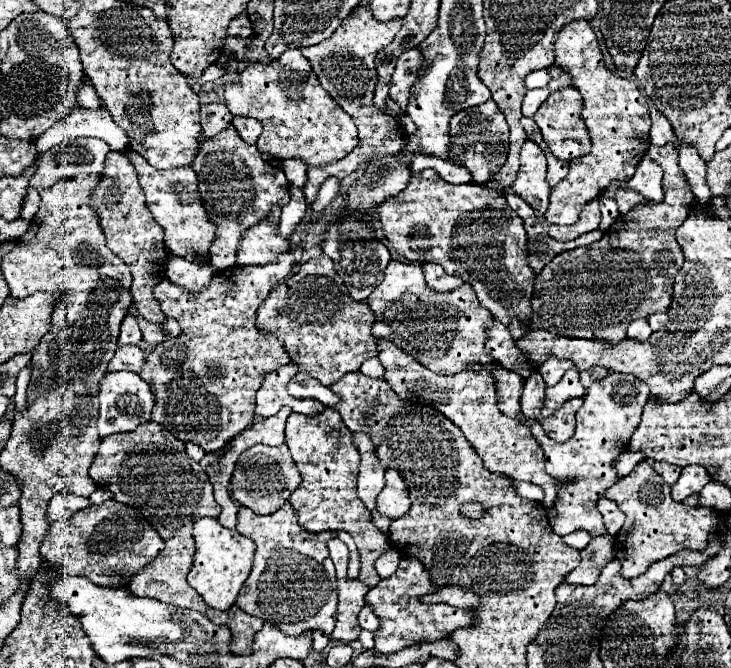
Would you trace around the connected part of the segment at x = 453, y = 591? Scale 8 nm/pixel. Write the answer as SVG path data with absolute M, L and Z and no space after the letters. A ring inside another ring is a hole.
M442 588L438 592L422 596L422 600L426 604L444 602L444 604L450 604L456 608L470 608L470 606L478 604L478 596L474 596L472 590L464 590L464 588Z

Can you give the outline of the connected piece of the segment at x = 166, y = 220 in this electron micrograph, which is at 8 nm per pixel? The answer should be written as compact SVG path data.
M126 148L124 150L126 156L132 160L138 178L140 178L140 186L144 188L146 194L146 204L148 210L152 212L152 216L156 218L156 222L164 228L164 244L166 248L176 254L182 256L190 262L196 264L208 264L208 248L210 242L214 238L214 224L208 220L206 210L200 202L198 196L198 178L194 174L194 170L188 168L170 168L170 170L156 170L152 166L148 166L148 162L144 158L140 158L138 152Z

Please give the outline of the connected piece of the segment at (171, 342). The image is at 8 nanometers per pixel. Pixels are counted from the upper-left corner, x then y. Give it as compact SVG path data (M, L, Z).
M288 252L282 254L272 264L234 266L216 272L212 276L212 284L208 284L204 292L198 292L198 296L192 296L186 288L178 288L166 276L160 280L160 284L156 284L154 296L164 316L178 320L182 332L176 338L168 338L160 342L148 354L144 368L140 372L140 376L150 384L154 392L154 400L156 400L152 408L154 422L168 428L168 432L172 432L182 442L196 442L206 452L220 450L224 444L228 444L234 436L238 436L242 430L246 430L252 424L254 398L256 398L256 390L262 384L264 372L270 372L272 368L282 368L290 362L280 340L258 332L256 310L262 304L262 300L270 294L270 290L290 274L292 264L294 264L294 256Z

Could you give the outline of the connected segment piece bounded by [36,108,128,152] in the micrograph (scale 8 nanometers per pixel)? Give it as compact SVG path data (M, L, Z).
M76 110L68 114L64 120L52 124L48 132L40 138L36 138L38 152L46 152L52 146L64 144L72 138L80 136L92 136L102 138L112 150L124 150L128 146L126 132L112 122L112 116L108 110Z

